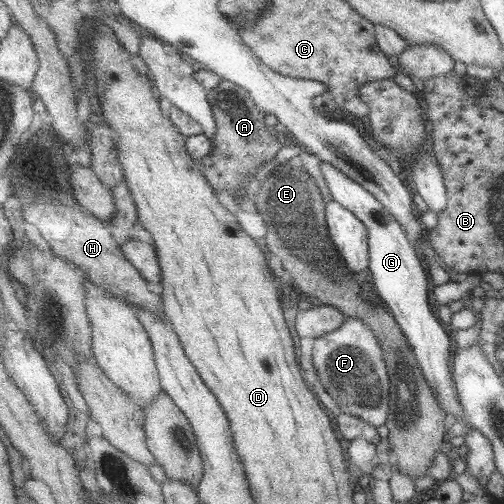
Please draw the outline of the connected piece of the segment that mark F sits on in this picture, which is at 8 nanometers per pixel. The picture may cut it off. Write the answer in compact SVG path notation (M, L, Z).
M348 317L337 330L316 338L311 355L323 388L343 413L351 413L373 426L388 423L391 375L381 341L364 320Z

